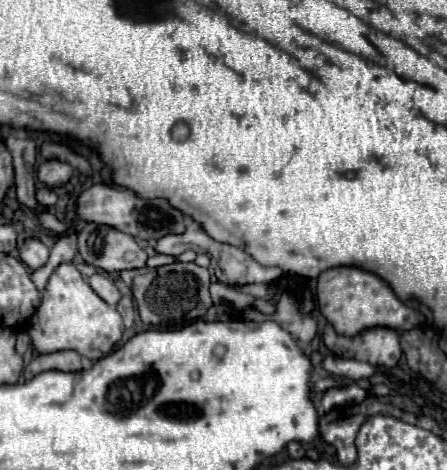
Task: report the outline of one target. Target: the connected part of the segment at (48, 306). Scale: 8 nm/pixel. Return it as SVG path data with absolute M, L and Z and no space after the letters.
M60 264L48 280L42 304L34 316L36 326L46 336L30 336L40 354L76 350L80 356L98 360L114 348L122 336L122 316L116 308L108 306L80 276L74 264Z

